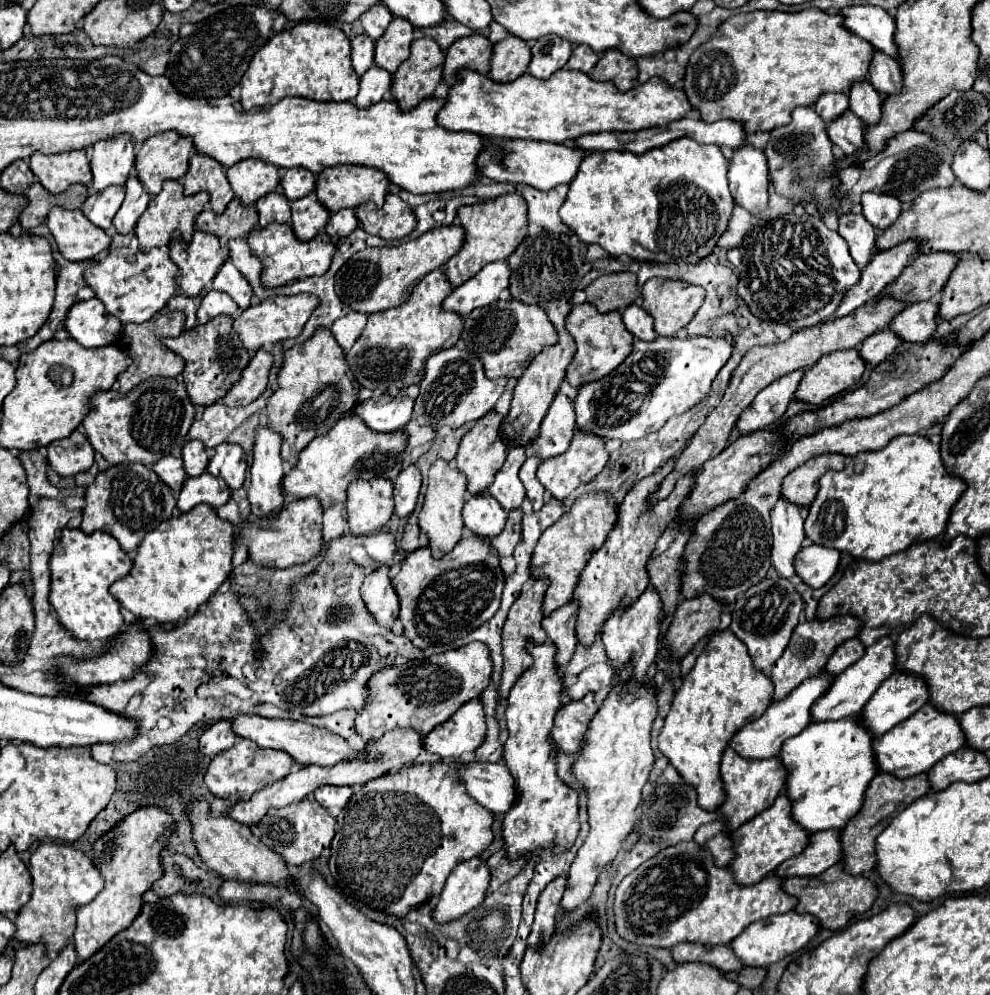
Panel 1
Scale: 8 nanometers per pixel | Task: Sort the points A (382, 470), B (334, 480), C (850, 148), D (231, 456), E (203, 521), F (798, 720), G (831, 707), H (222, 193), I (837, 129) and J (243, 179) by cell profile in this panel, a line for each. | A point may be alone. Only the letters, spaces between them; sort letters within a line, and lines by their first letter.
A B
C I
D
E
F
G
H
J

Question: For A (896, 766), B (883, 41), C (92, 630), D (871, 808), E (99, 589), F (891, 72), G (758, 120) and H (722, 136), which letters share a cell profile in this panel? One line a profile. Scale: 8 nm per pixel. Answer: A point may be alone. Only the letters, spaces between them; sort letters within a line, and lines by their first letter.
A
B
C E
D
F
G
H

